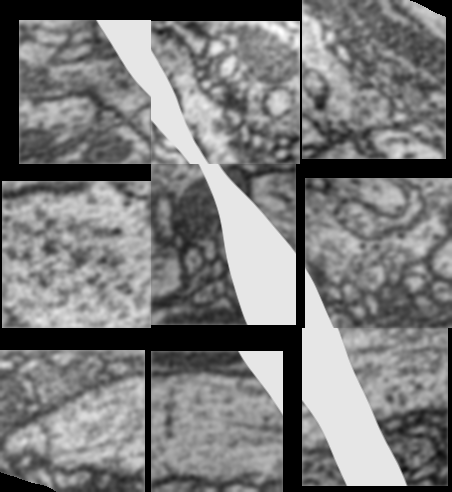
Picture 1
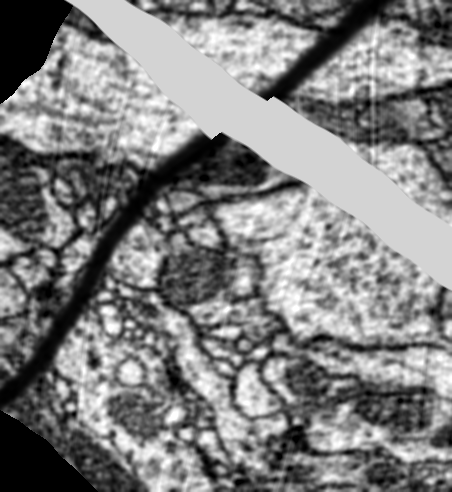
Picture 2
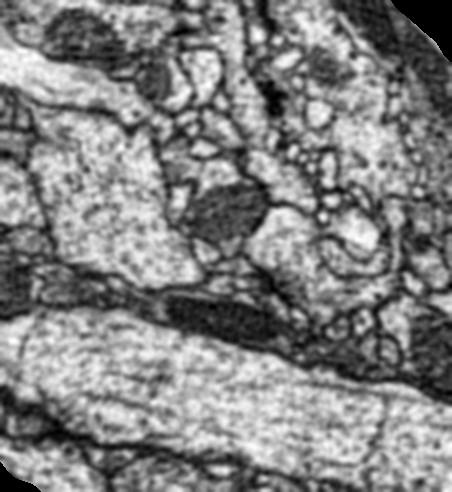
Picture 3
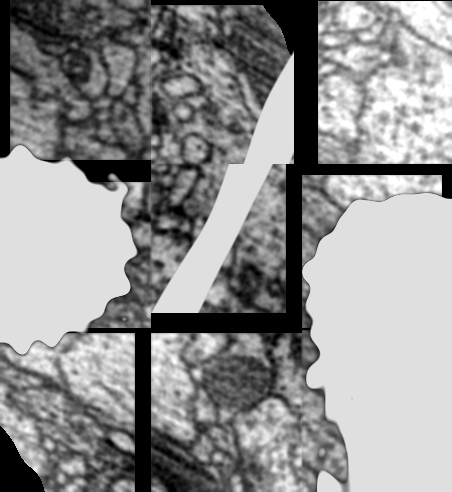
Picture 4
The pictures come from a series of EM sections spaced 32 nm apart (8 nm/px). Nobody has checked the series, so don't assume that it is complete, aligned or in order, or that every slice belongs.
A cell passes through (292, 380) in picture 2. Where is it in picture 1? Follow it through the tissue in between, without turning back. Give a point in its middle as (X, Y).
(119, 147)

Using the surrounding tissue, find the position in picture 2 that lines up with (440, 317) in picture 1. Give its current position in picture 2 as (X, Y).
(67, 160)

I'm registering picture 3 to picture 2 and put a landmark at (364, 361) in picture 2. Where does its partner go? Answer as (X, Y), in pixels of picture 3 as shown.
(101, 95)

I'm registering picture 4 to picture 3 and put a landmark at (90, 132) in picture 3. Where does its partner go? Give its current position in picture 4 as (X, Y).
(451, 79)

